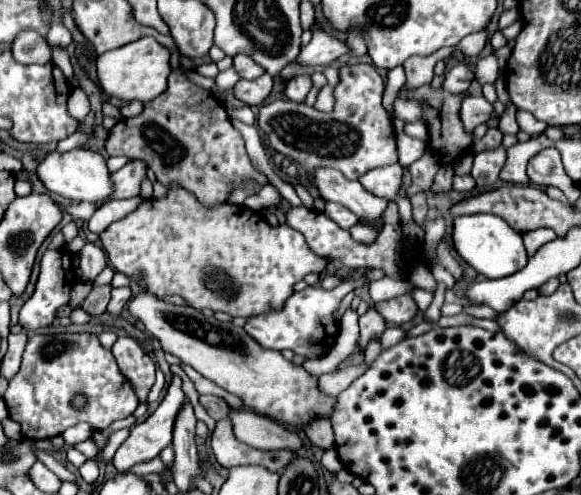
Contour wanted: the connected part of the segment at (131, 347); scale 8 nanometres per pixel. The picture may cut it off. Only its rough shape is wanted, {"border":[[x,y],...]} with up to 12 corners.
{"border":[[128,334],[112,354],[144,404],[154,384],[154,360]]}

